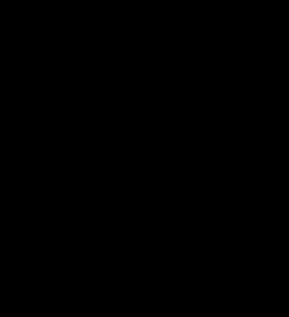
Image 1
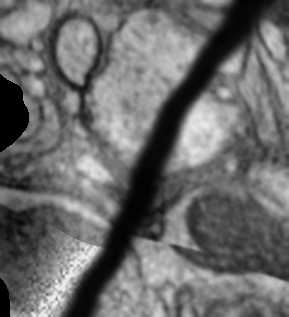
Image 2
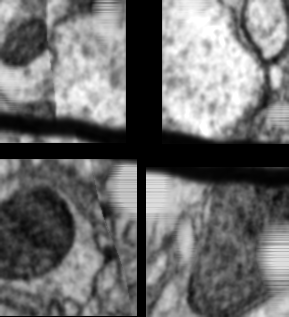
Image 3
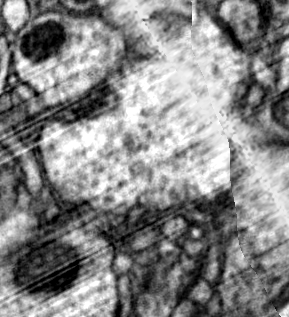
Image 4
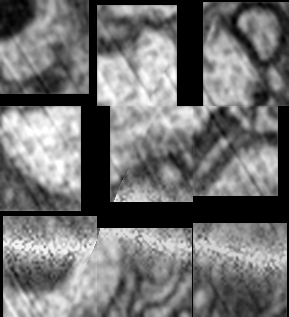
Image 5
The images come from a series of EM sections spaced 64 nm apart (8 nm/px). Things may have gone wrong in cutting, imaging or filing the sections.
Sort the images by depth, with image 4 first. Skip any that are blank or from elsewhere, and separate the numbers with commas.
4, 5, 2, 3

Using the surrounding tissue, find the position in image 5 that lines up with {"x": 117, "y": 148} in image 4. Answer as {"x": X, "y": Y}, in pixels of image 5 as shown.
{"x": 74, "y": 135}

